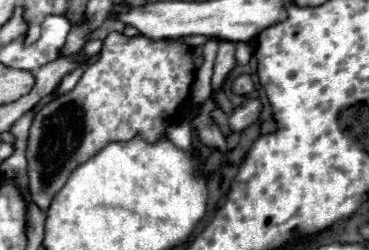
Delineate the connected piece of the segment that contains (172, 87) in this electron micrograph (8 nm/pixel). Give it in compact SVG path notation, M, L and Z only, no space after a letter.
M112 32L104 40L102 56L92 62L76 88L52 102L48 102L32 120L30 136L28 136L28 178L30 178L30 194L32 200L46 210L54 198L54 194L66 184L72 170L92 156L96 156L110 142L130 142L134 136L144 138L154 144L166 138L166 130L176 116L178 108L190 96L190 88L194 82L196 66L192 60L192 52L184 44L170 44L166 40L148 40L144 36L128 38L124 34Z

